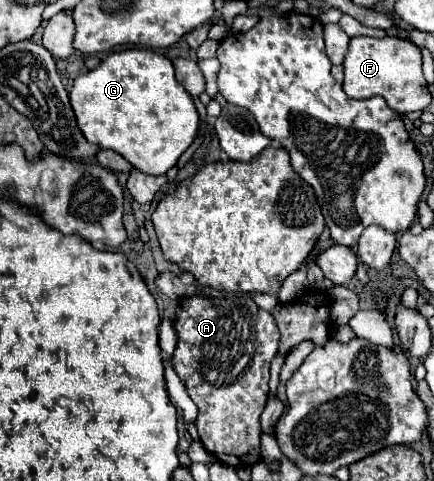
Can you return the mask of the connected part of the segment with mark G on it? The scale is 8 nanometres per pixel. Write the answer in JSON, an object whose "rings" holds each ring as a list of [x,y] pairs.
{"rings":[[[126,49],[112,53],[100,65],[76,77],[70,105],[84,137],[100,149],[120,153],[134,169],[164,175],[192,145],[200,115],[192,97],[174,77],[174,65],[152,49]]]}

